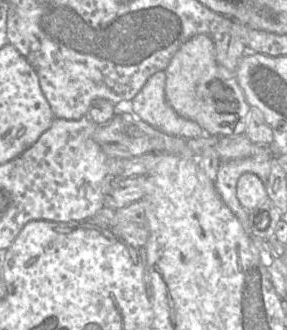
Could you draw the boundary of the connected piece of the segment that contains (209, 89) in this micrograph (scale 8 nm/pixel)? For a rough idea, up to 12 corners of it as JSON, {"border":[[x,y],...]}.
{"border":[[211,36],[185,42],[165,97],[207,135],[245,133],[252,108]]}

